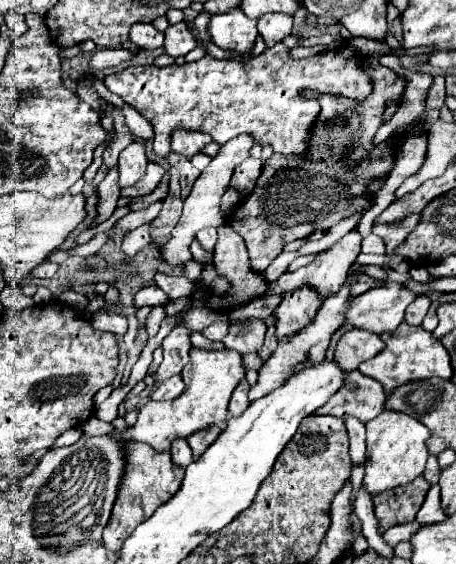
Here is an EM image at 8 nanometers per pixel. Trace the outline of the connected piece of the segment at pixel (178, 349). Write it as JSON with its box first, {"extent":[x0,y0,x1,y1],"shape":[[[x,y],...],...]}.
{"extent":[155,326,191,388],"shape":[[[179,326],[175,328],[165,340],[163,340],[163,362],[157,370],[157,380],[155,388],[159,388],[167,378],[181,374],[183,366],[189,362],[189,350],[191,350],[191,340],[189,340],[189,330]]]}

